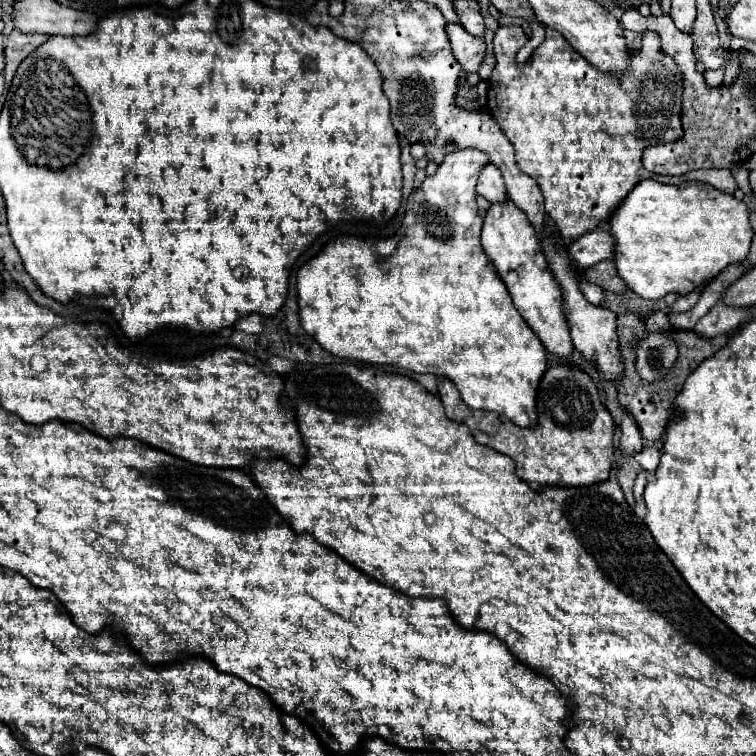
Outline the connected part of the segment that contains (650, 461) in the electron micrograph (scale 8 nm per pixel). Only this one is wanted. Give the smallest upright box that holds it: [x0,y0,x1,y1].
[636,446,660,470]

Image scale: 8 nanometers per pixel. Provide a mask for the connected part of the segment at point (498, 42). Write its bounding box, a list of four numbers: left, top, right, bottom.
[494,26,528,58]

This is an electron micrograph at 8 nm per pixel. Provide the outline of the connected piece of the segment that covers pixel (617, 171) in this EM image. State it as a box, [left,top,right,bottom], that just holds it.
[486,28,738,240]

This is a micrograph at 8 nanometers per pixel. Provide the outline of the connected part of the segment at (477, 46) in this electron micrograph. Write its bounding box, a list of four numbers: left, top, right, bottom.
[446,24,486,72]

